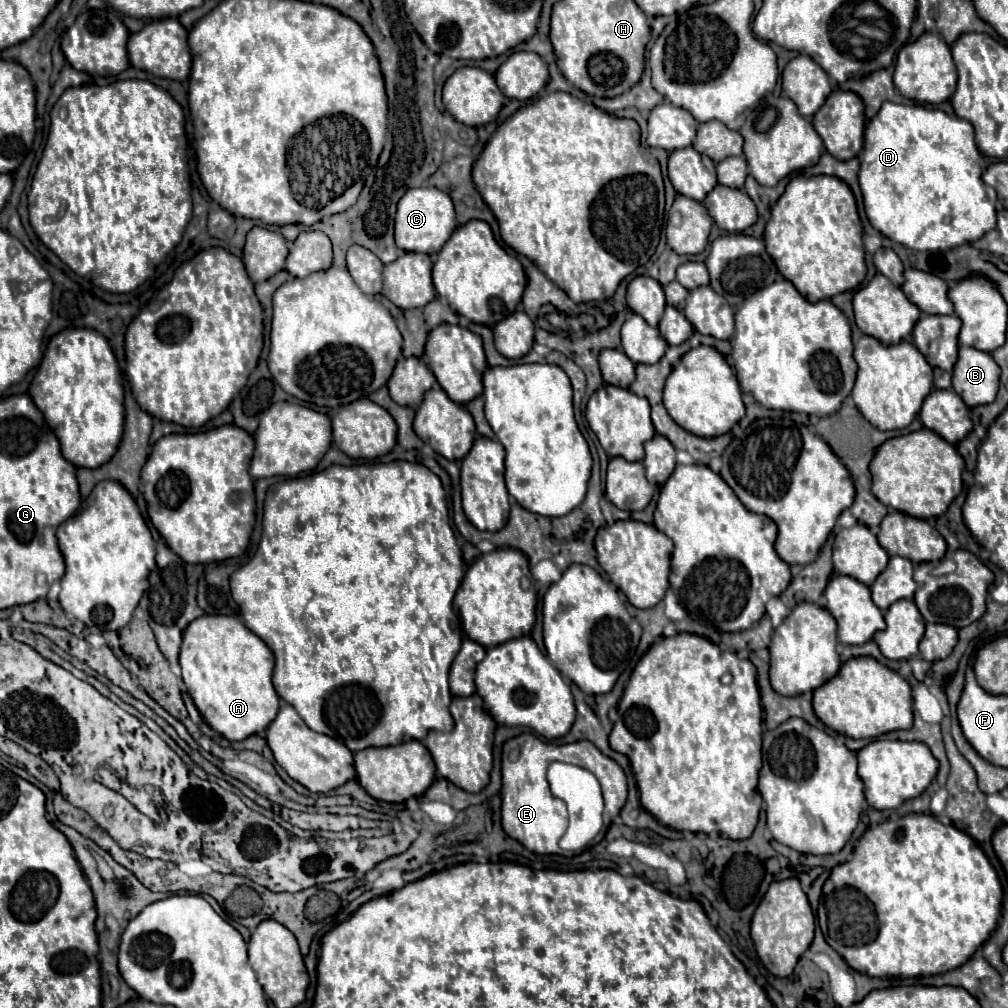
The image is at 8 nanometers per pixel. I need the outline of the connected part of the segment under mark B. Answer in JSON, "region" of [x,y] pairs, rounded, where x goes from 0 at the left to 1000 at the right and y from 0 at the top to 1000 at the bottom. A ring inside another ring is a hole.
{"region":[[[952,343],[950,359],[946,361],[944,385],[956,397],[956,401],[972,403],[982,401],[988,395],[992,365],[980,349]]]}

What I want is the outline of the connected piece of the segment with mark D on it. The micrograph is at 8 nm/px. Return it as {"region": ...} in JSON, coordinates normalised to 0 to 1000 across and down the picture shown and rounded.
{"region":[[[877,101],[861,121],[857,147],[853,151],[853,187],[863,222],[883,238],[905,248],[940,248],[956,240],[970,238],[988,224],[988,204],[980,198],[974,181],[974,153],[966,141],[962,121],[940,115],[935,109],[913,103]]]}

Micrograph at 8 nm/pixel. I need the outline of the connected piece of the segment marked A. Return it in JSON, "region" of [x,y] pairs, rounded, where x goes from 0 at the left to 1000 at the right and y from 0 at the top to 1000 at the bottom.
{"region":[[[198,611],[181,631],[181,675],[200,712],[226,734],[262,726],[274,712],[278,692],[270,681],[272,649],[234,611]]]}

